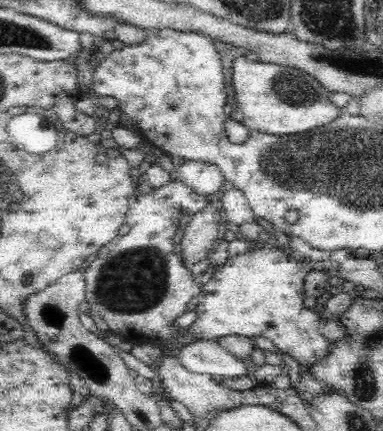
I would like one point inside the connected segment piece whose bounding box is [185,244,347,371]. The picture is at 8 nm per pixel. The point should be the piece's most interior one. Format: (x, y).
(259, 294)

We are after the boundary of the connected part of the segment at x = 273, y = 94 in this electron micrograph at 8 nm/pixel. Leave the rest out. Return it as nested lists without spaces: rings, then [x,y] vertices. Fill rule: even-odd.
[[[237,56],[232,72],[237,108],[243,114],[244,126],[250,131],[283,137],[326,126],[343,113],[328,99],[330,94],[320,81],[300,69],[260,61],[248,62],[246,57]]]

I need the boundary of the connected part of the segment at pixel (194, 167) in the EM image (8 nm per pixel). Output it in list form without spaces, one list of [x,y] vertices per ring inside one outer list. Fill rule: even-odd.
[[[186,160],[176,172],[178,180],[204,197],[219,191],[225,183],[225,176],[216,165],[210,163]]]

